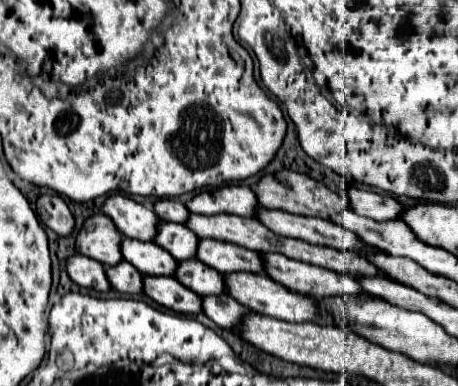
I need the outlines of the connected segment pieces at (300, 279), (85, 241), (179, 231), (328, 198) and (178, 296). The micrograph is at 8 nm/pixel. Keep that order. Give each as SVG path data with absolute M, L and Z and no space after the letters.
M261 253L265 259L265 273L273 277L273 281L305 295L315 295L317 299L331 295L355 295L363 293L361 287L349 275L339 275L335 271L309 265L303 261L293 261L279 253Z
M95 213L83 223L77 235L77 251L103 265L115 265L123 259L119 249L121 239L123 237L111 219L103 213Z
M161 221L157 225L157 239L153 239L153 241L161 249L169 251L177 261L185 261L185 259L195 257L199 237L193 231L189 231L185 225Z
M285 169L271 175L263 175L259 183L253 187L253 193L257 195L257 201L261 203L261 207L281 209L293 215L331 219L333 213L349 209L349 201L345 199L345 195L337 195L337 191L327 189L323 183L311 179L305 173L295 173L295 171L285 171Z
M143 277L143 293L155 303L185 315L201 313L201 297L181 283L175 277Z

